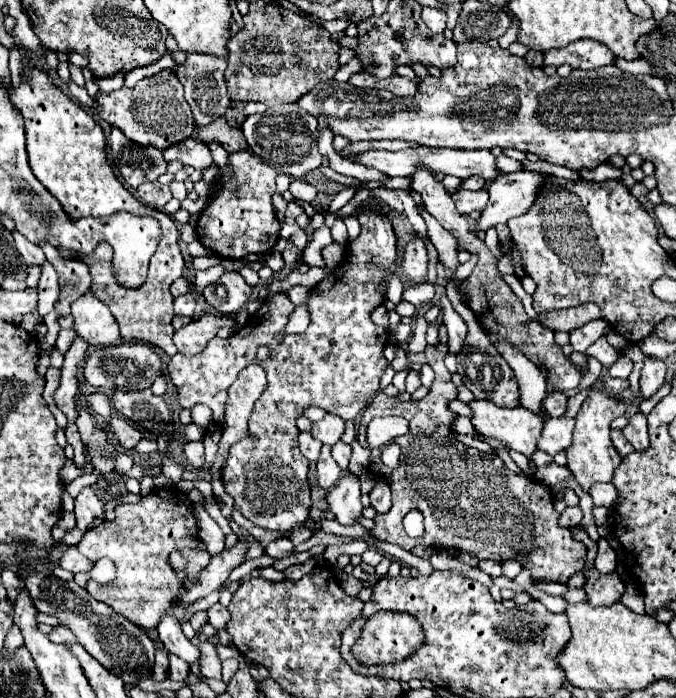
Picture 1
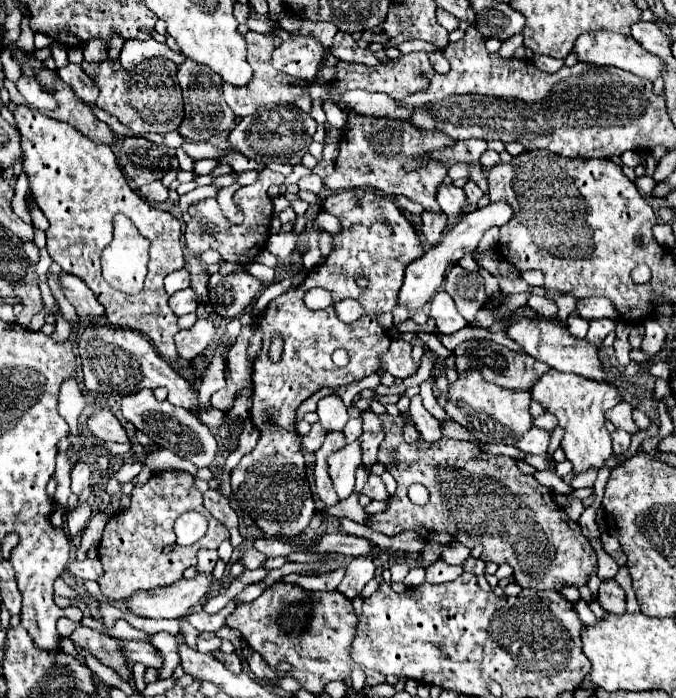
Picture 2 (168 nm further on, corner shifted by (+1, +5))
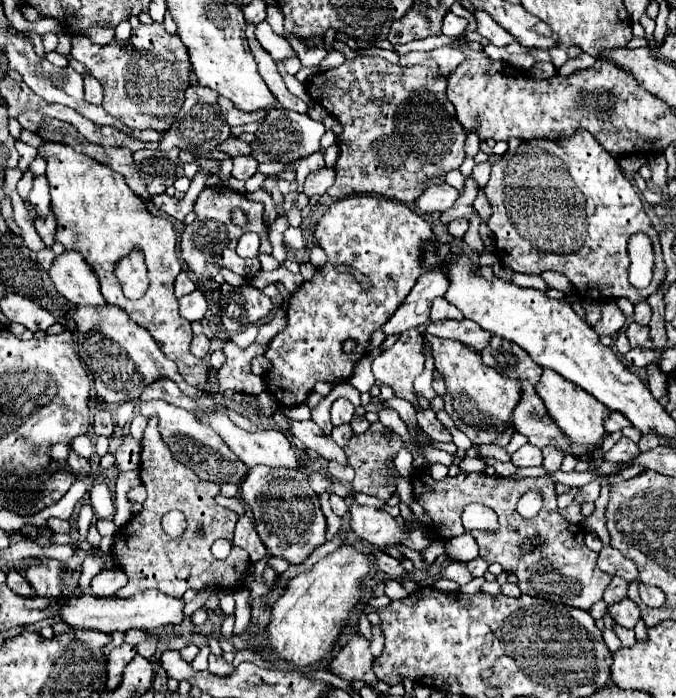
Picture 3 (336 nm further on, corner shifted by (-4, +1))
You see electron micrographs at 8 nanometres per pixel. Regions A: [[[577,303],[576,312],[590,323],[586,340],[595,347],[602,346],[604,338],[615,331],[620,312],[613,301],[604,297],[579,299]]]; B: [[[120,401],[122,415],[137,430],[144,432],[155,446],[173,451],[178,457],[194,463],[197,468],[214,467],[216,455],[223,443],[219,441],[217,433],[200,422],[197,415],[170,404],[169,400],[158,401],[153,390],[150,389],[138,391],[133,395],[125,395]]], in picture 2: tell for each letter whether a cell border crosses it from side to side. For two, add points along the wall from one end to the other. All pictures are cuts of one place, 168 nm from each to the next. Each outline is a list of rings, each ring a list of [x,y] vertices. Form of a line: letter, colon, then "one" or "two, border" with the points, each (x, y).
A: two, border (616, 320), (603, 316), (592, 318), (589, 321)
B: one

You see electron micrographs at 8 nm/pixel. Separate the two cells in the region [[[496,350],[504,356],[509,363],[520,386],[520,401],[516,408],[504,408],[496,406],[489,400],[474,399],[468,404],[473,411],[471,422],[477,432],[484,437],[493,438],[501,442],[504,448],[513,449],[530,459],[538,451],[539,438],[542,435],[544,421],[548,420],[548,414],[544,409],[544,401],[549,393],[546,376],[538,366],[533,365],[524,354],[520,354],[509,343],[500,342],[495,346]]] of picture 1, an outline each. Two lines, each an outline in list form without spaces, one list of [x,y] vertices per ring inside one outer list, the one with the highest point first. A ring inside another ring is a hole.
[[[500,342],[495,347],[504,356],[504,360],[509,363],[518,380],[520,406],[537,413],[541,421],[547,421],[548,414],[544,409],[544,401],[548,396],[549,387],[545,373],[524,357],[524,354],[516,351],[509,343]]]
[[[474,399],[468,406],[473,411],[471,422],[475,426],[475,430],[484,437],[498,440],[504,448],[516,450],[527,456],[528,459],[538,451],[538,442],[542,435],[544,421],[541,421],[537,413],[520,405],[516,408],[499,407],[489,400]]]

